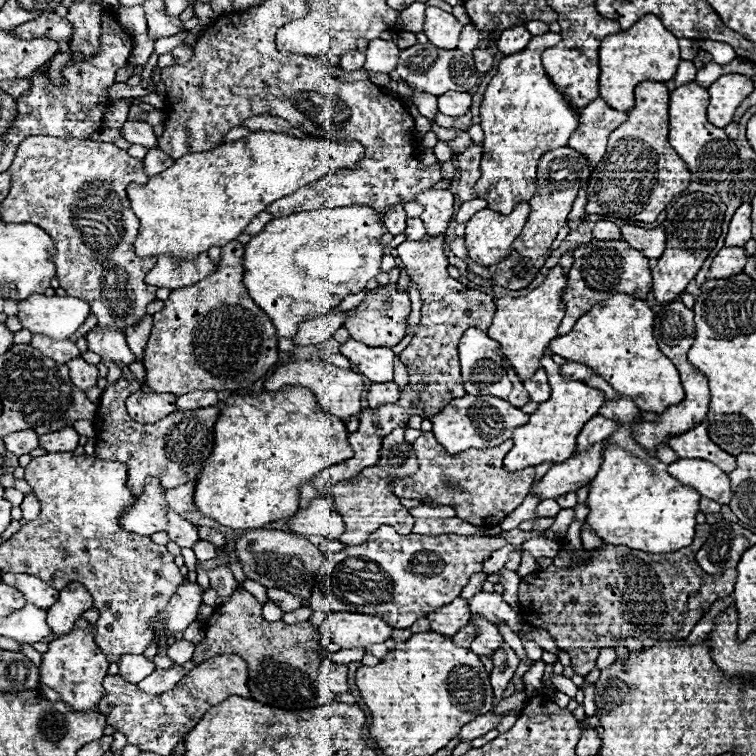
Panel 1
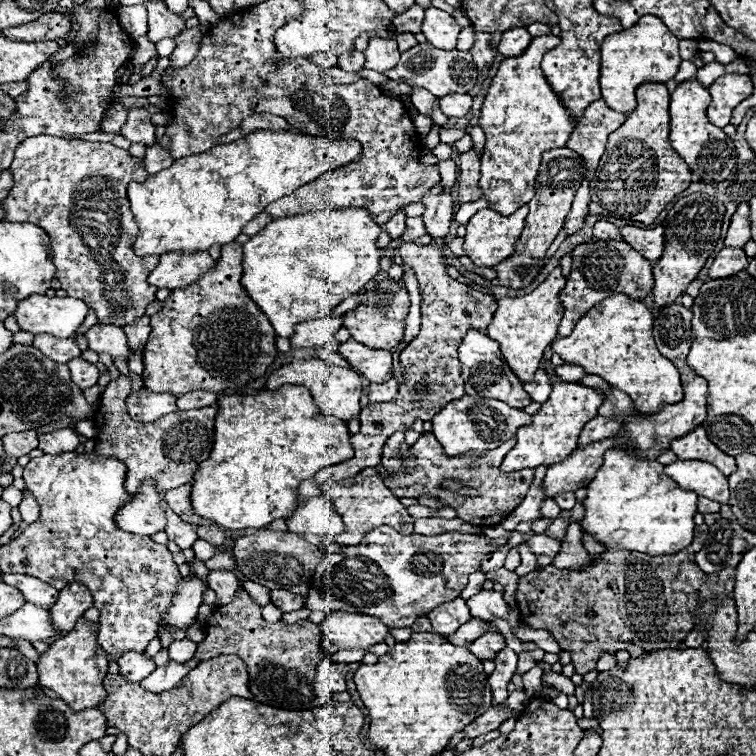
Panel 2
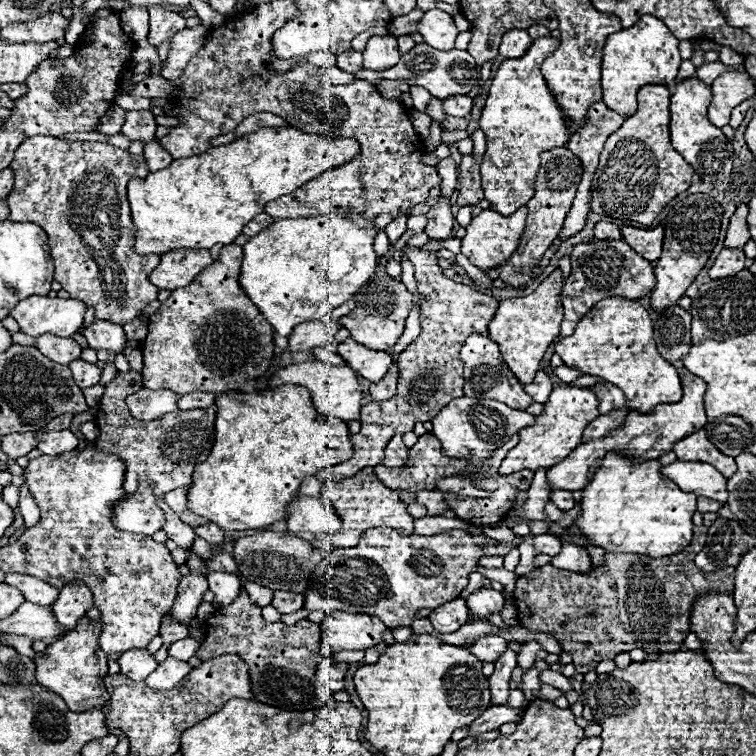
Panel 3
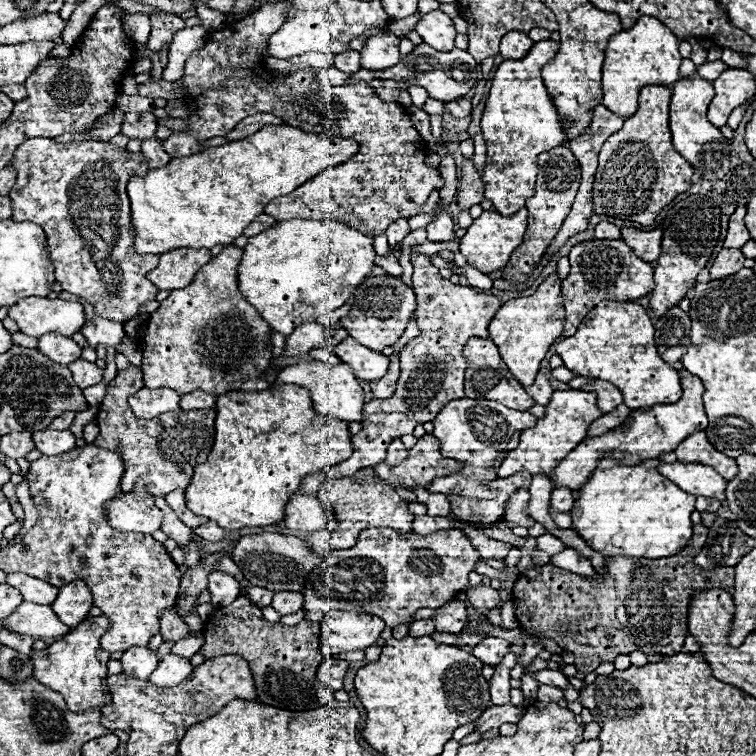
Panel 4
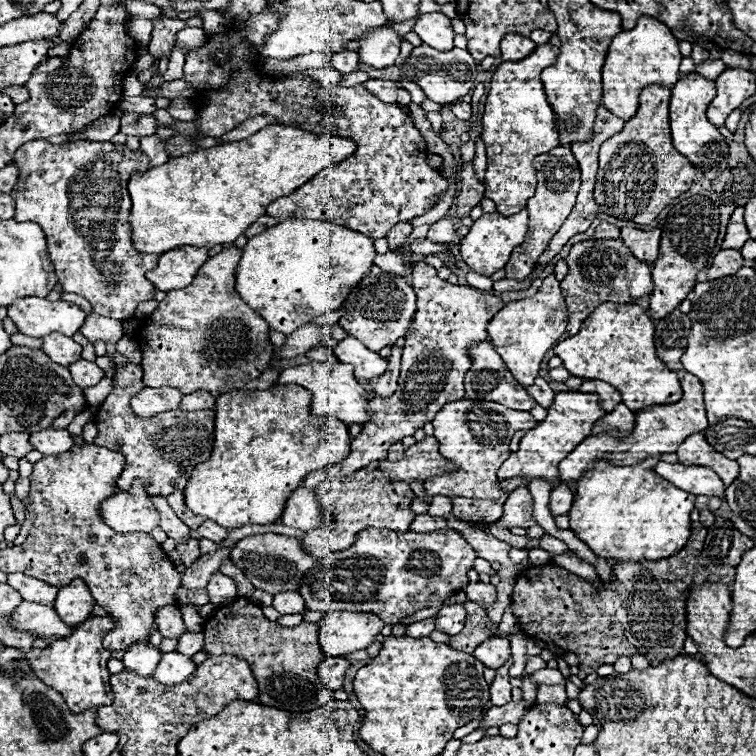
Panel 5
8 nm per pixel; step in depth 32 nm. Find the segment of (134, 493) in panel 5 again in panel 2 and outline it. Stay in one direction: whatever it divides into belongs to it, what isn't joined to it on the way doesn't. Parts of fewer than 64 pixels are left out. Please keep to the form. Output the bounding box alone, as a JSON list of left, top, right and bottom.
[116,480,166,536]

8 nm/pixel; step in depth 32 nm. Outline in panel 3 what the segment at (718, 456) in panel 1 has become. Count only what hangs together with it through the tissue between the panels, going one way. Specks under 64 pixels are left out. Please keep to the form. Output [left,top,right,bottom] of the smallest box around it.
[672,428,736,478]

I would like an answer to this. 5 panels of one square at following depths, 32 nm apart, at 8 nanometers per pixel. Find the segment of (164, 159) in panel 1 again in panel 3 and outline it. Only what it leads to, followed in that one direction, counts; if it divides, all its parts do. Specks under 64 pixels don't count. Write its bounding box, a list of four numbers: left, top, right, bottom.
[144,140,174,172]

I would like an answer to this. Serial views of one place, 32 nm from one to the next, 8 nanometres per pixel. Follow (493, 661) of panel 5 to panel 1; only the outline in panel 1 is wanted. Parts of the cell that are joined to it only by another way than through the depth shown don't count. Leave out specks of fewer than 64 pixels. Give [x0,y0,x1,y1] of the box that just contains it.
[470,614,502,656]

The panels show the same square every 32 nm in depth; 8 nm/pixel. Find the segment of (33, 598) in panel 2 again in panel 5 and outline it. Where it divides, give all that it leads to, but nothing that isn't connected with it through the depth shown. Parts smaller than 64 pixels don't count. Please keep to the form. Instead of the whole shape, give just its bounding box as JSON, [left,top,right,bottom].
[8,574,58,604]

